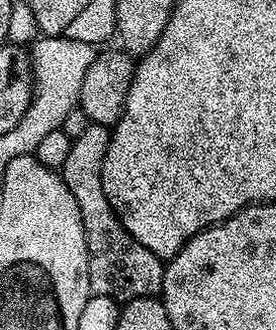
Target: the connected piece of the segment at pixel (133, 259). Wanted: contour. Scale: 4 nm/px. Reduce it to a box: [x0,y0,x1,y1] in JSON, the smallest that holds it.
[59,123,165,303]

